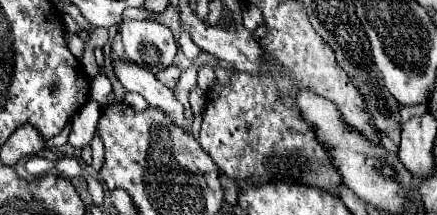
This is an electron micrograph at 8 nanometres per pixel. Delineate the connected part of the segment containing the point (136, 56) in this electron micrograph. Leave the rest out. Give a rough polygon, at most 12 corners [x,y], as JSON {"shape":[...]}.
{"shape":[[123,21],[127,57],[151,73],[173,65],[177,45],[157,21]]}

